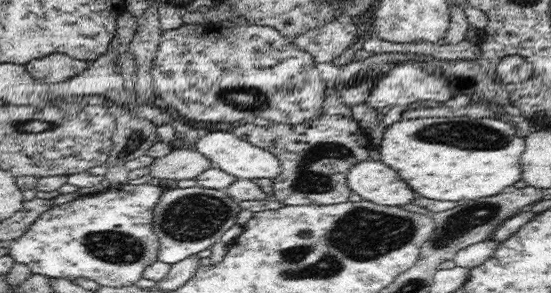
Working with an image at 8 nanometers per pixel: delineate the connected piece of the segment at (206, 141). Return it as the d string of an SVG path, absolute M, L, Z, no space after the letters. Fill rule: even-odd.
M208 132L196 140L195 149L200 154L205 154L213 165L218 166L237 179L254 180L261 178L273 180L281 171L280 161L269 150L258 148L246 140L237 138L230 132Z

